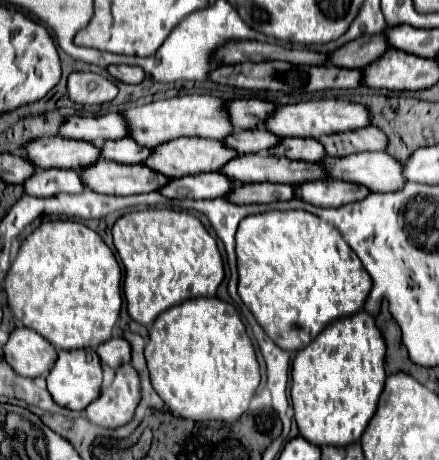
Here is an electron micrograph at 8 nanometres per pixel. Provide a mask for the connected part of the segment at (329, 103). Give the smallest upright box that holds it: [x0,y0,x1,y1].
[265,100,371,138]

